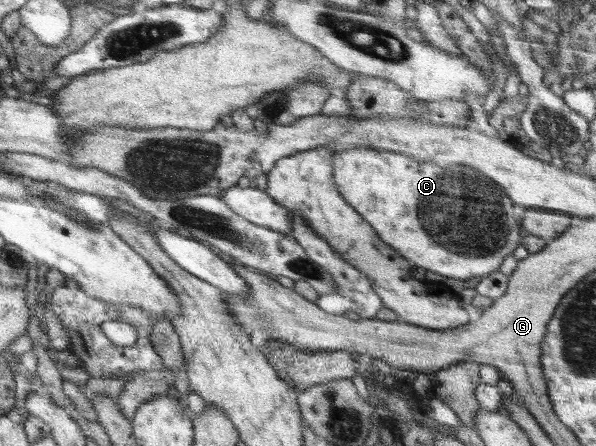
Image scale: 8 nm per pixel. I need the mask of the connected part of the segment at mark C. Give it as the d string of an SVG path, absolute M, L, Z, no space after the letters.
M357 146L334 156L339 192L403 258L446 277L488 277L519 246L521 230L503 187L467 165L437 166L408 155Z

